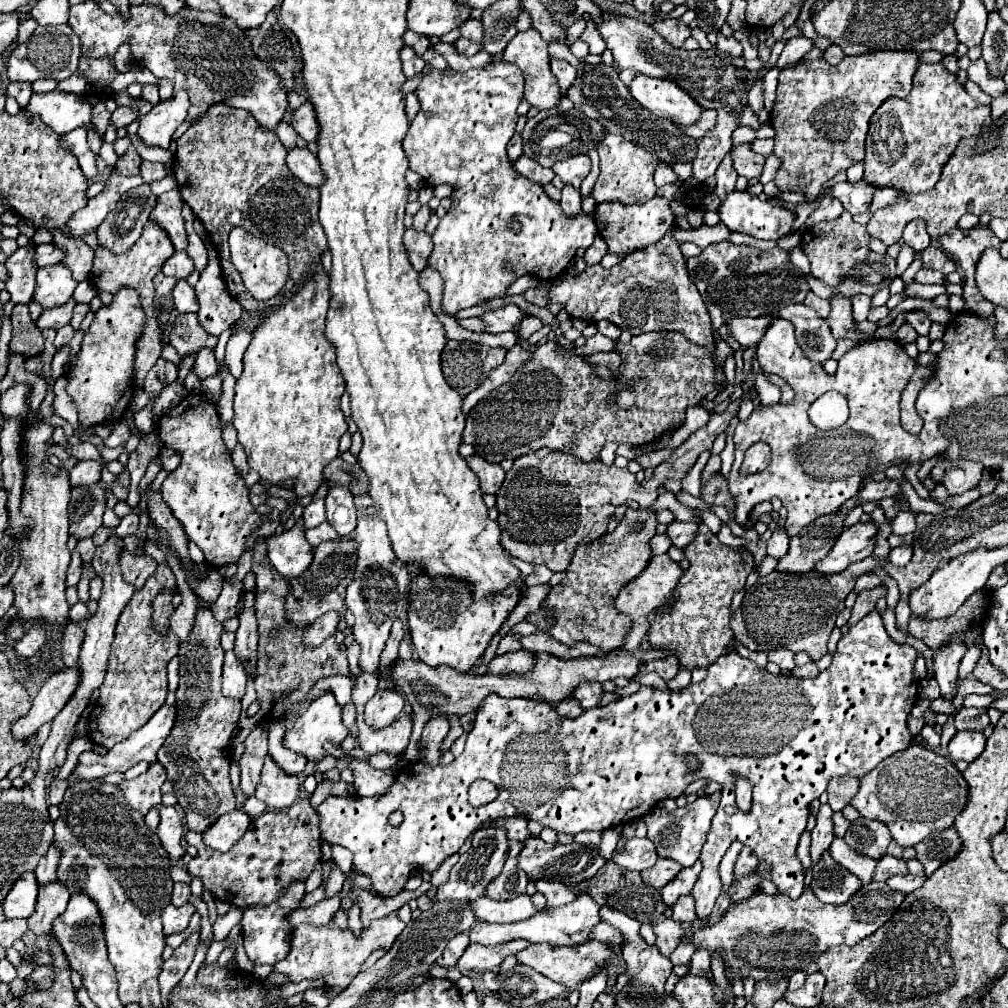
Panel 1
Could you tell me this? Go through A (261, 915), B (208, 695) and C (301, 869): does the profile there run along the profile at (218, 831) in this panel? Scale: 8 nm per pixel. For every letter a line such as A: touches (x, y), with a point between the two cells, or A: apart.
A: apart
B: touches (219, 819)
C: touches (231, 847)

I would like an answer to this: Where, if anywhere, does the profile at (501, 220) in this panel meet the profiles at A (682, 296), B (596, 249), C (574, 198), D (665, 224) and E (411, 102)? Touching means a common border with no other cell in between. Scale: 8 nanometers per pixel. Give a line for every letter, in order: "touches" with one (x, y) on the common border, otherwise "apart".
A: touches (558, 276)
B: touches (592, 242)
C: touches (565, 213)
D: touches (595, 224)
E: touches (419, 106)

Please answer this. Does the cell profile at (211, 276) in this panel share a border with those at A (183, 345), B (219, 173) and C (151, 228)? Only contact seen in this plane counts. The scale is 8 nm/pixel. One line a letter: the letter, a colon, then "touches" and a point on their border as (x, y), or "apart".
A: touches (203, 327)
B: touches (217, 253)
C: apart

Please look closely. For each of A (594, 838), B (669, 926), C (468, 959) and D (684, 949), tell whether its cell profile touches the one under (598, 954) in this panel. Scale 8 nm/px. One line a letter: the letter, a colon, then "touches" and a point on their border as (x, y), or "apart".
A: apart
B: apart
C: touches (523, 949)
D: apart

